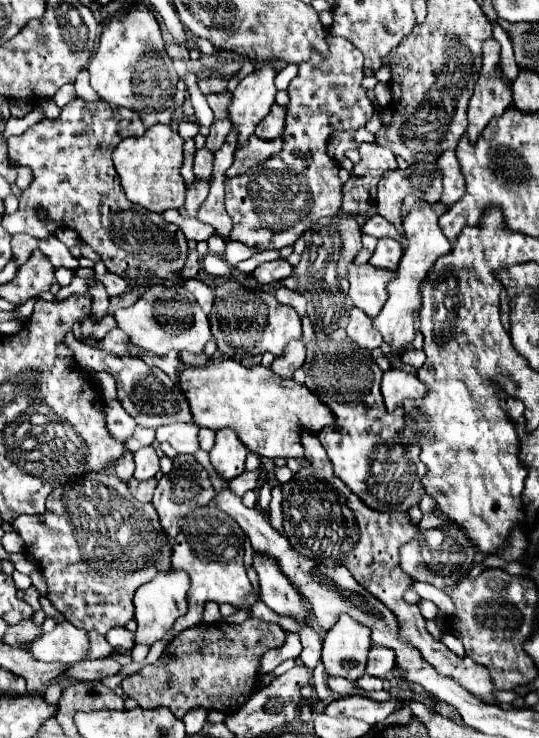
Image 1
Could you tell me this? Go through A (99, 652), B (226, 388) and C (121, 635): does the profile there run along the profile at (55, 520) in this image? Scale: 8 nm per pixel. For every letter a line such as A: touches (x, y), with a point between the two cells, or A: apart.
A: touches (96, 632)
B: apart
C: touches (114, 627)

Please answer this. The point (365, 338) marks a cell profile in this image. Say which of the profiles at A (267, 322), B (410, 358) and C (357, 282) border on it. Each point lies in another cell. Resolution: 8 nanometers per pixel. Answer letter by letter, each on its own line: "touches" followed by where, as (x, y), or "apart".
A: apart
B: apart
C: touches (363, 311)

